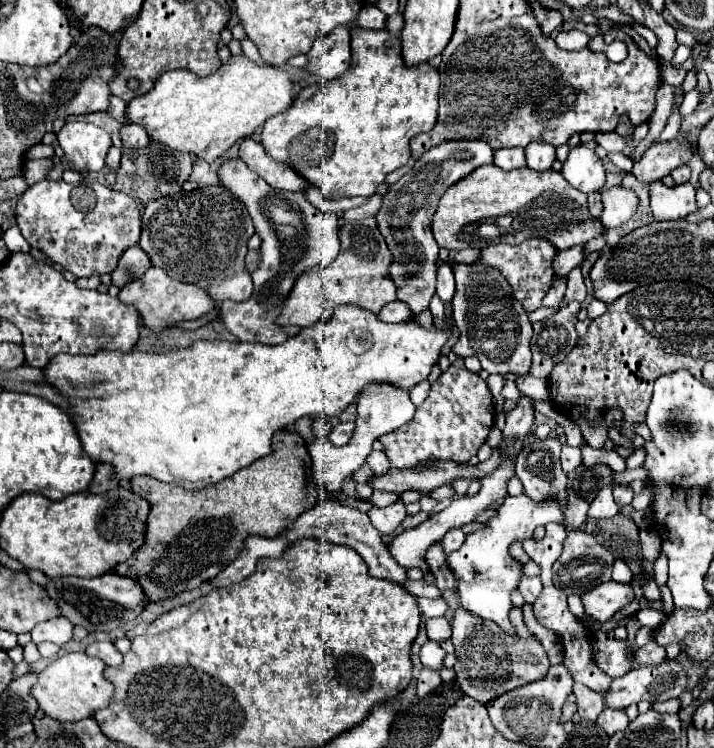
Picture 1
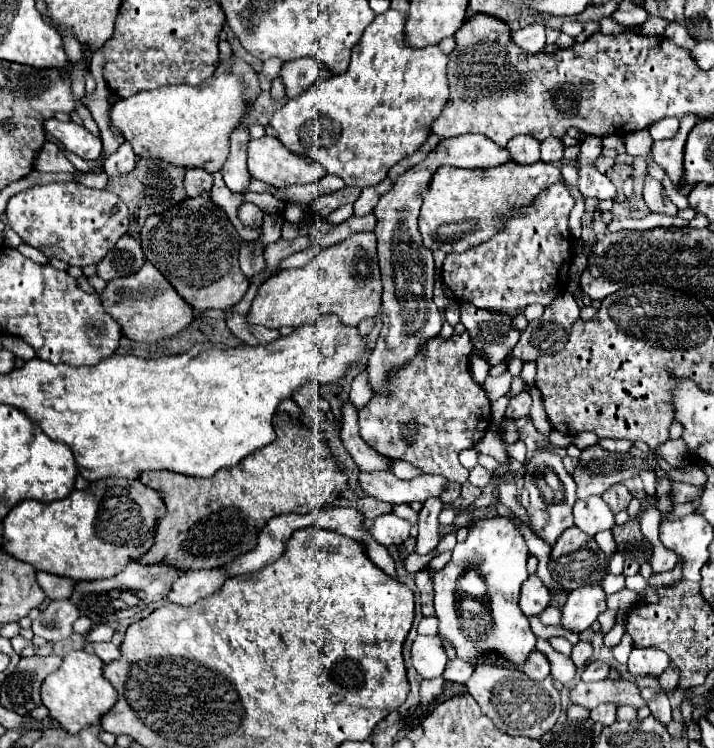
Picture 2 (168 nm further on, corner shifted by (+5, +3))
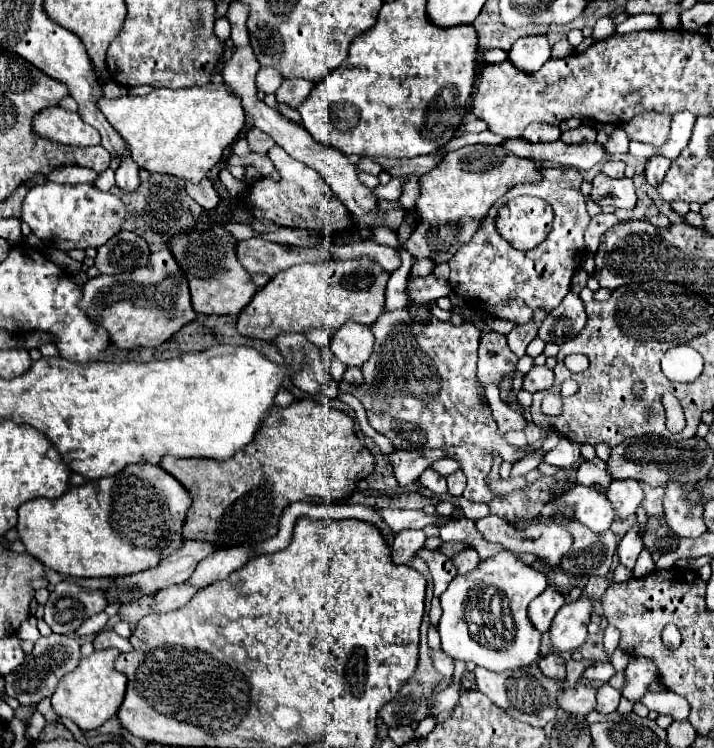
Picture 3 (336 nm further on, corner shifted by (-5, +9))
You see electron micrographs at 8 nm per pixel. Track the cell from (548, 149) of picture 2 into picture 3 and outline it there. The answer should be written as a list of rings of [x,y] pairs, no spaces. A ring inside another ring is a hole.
[[[580,125],[576,129],[570,129],[570,131],[564,131],[562,133],[562,141],[564,143],[590,143],[590,141],[596,141],[596,129],[594,127],[588,127],[588,125]]]

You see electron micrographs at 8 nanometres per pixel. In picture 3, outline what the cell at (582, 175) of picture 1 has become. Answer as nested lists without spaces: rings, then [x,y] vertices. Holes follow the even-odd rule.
[[[602,173],[594,177],[590,197],[600,207],[612,205],[616,209],[634,209],[636,201],[638,201],[632,179],[628,179],[628,177],[612,179]]]

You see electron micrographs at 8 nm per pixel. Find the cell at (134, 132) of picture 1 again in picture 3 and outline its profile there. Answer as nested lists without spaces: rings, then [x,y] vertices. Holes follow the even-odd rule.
[[[132,159],[122,161],[120,167],[116,169],[116,187],[120,187],[124,193],[132,193],[140,185],[138,169],[140,167],[136,167],[136,163]]]

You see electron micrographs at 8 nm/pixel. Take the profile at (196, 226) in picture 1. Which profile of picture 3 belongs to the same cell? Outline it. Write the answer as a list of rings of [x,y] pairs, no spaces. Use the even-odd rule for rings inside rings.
[[[210,227],[204,233],[184,231],[184,233],[170,237],[168,247],[174,253],[178,265],[188,275],[192,307],[196,313],[238,315],[254,297],[258,287],[250,281],[250,275],[238,263],[234,245],[236,245],[236,241],[226,231],[214,229],[214,227]]]

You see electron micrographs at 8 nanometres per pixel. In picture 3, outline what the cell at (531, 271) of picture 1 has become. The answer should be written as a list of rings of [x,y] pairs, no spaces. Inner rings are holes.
[[[542,169],[542,181],[536,185],[516,185],[504,197],[510,201],[518,195],[538,195],[546,199],[554,209],[554,227],[544,243],[540,243],[532,251],[516,251],[510,247],[496,231],[496,213],[502,207],[500,201],[492,205],[488,217],[484,217],[484,225],[480,225],[478,233],[472,241],[464,243],[454,257],[448,261],[450,265],[450,287],[456,295],[460,295],[470,307],[480,309],[492,317],[514,321],[518,325],[530,323],[538,309],[550,313],[556,309],[560,301],[570,291],[570,281],[574,271],[578,269],[584,257],[584,229],[590,223],[590,215],[586,211],[584,195],[580,191],[582,175],[576,169]]]

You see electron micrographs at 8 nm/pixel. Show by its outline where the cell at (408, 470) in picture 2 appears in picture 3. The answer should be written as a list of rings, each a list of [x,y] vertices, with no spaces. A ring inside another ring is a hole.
[[[442,459],[442,461],[436,461],[436,463],[432,463],[430,465],[432,469],[436,469],[440,475],[444,475],[444,477],[448,477],[452,471],[458,471],[460,467],[458,467],[458,463],[454,461],[454,459]]]

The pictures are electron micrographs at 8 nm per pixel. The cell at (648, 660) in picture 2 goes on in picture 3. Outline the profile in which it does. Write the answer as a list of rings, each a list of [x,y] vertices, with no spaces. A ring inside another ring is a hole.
[[[630,657],[624,675],[626,675],[626,685],[622,687],[622,697],[636,703],[648,691],[648,685],[658,677],[658,669],[650,659]]]

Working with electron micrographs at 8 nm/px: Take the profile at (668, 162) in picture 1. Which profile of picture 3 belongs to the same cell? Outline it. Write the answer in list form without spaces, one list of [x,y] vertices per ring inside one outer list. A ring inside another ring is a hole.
[[[606,161],[604,167],[602,167],[602,173],[616,179],[616,177],[622,177],[622,171],[624,171],[624,163],[622,161]]]

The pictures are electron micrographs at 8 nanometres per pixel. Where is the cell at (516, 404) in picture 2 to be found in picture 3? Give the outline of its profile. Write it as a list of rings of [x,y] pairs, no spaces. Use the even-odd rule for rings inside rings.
[[[534,365],[530,369],[530,373],[524,377],[524,389],[530,391],[530,393],[548,389],[548,387],[552,387],[552,383],[554,383],[554,371],[548,369],[546,365],[544,367]]]

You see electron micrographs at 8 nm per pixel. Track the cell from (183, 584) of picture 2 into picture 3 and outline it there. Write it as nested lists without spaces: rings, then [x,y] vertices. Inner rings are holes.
[[[170,585],[168,589],[160,589],[160,593],[154,595],[154,601],[150,605],[152,613],[170,613],[180,607],[184,607],[196,593],[196,587],[190,585]]]

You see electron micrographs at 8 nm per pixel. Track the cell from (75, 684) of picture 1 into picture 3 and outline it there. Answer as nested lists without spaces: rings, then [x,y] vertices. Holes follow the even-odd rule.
[[[104,649],[104,651],[94,651],[90,657],[82,659],[72,673],[60,679],[52,695],[52,709],[60,717],[72,719],[82,731],[98,729],[102,723],[116,717],[126,693],[126,675],[114,669],[114,661],[118,655],[120,655],[118,649]]]

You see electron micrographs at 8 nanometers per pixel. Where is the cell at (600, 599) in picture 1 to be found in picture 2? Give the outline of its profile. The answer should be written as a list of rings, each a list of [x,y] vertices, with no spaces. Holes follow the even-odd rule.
[[[584,585],[568,593],[568,601],[562,609],[564,629],[584,631],[598,615],[606,611],[606,593],[600,585]]]

